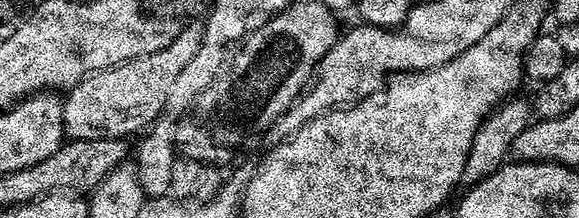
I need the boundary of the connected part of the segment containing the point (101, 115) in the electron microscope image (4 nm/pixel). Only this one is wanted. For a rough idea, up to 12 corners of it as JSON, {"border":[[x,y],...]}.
{"border":[[202,43],[88,75],[62,100],[71,141],[138,136],[164,114]]}

